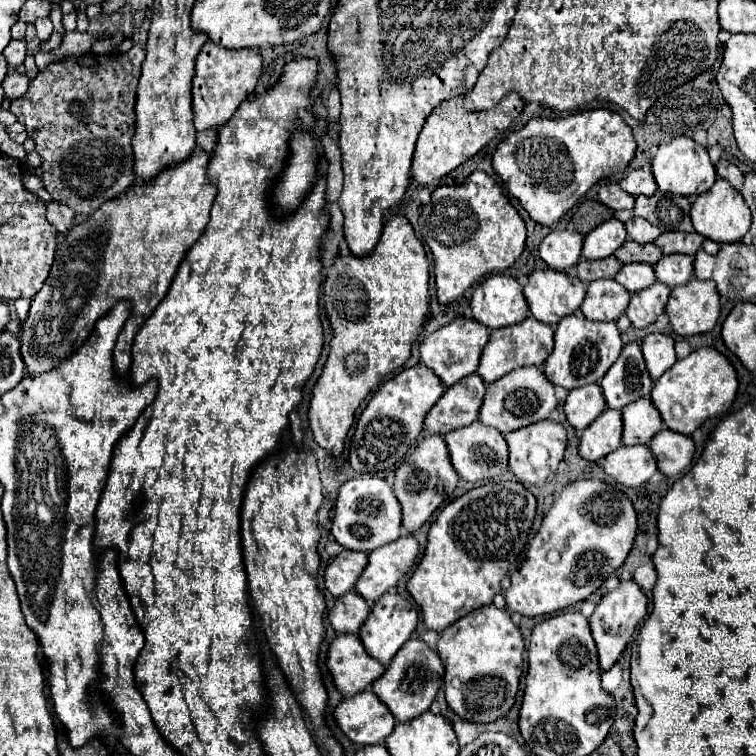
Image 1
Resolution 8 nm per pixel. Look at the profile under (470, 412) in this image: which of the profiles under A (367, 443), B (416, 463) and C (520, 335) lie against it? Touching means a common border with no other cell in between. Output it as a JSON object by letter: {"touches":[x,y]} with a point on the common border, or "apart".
{"A":{"touches":[430,409]},"B":{"touches":[435,433]},"C":{"touches":[481,378]}}

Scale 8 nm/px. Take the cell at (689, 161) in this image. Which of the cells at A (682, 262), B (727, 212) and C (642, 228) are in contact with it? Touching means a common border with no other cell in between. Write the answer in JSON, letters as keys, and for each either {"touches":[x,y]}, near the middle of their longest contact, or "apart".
{"A":"apart","B":{"touches":[706,191]},"C":"apart"}

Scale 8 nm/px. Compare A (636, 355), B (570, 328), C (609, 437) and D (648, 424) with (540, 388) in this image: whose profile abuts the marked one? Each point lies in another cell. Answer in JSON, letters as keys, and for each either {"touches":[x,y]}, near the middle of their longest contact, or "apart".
{"A":"apart","B":{"touches":[547,377]},"C":"apart","D":"apart"}

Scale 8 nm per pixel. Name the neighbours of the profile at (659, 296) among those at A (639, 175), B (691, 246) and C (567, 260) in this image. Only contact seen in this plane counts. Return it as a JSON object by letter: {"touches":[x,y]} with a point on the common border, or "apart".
{"A":"apart","B":"apart","C":"apart"}

